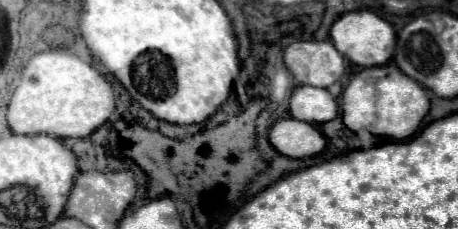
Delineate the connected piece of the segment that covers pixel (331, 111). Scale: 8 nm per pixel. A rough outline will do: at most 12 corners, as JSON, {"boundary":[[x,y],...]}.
{"boundary":[[300,85],[290,115],[326,123],[338,105],[326,89]]}

